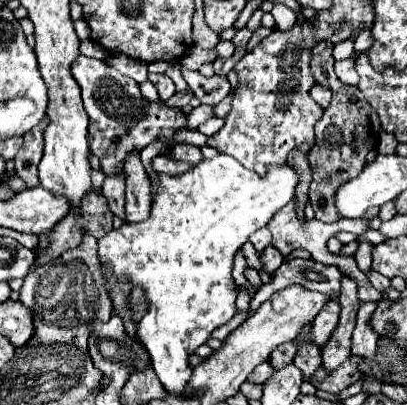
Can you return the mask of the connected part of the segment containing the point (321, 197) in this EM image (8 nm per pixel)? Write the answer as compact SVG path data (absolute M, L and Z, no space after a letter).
M319 41L311 49L311 73L319 85L325 85L333 91L333 101L325 109L323 117L315 125L317 143L309 153L309 167L313 171L311 187L309 187L309 203L319 221L337 221L339 213L335 213L335 189L359 175L367 161L367 153L373 151L373 143L379 143L381 123L375 109L365 101L363 93L357 87L343 85L333 71L333 45L329 41Z

